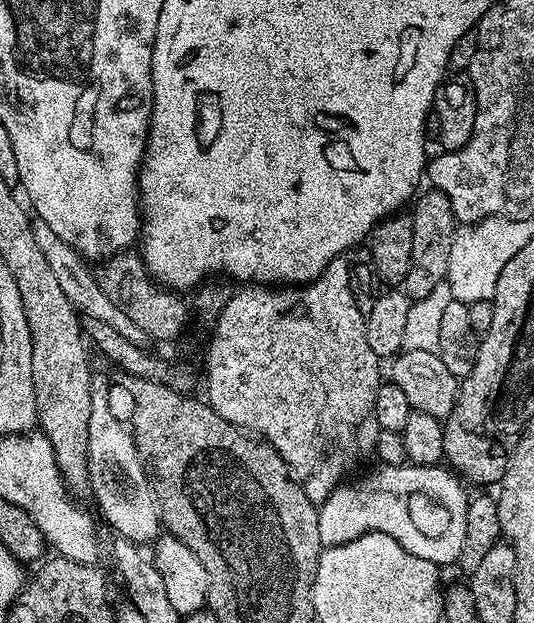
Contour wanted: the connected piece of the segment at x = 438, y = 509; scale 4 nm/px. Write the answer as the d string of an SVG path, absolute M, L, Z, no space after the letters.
M440 464L381 465L374 473L367 474L358 485L349 484L338 485L328 499L320 502L317 514L322 546L342 545L351 539L359 539L362 533L382 533L391 535L391 539L395 539L399 547L407 547L411 555L419 555L419 559L427 559L438 567L446 567L452 561L453 564L460 562L463 539L467 539L467 507L471 497L470 494L465 494L466 486L462 478L452 469Z

